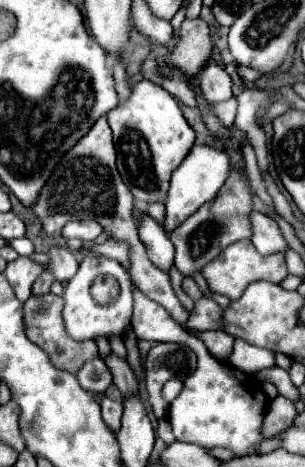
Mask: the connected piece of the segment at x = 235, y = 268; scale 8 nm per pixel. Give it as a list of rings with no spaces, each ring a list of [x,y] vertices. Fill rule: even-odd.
[[[239,240],[239,242],[231,244],[211,264],[207,264],[207,268],[203,268],[203,276],[205,276],[207,284],[209,284],[209,288],[215,294],[227,296],[229,300],[239,300],[241,294],[245,292],[245,288],[251,282],[267,280],[267,282],[279,284],[279,282],[283,282],[287,278],[287,274],[289,272],[287,272],[287,266],[285,266],[285,254],[283,252],[263,256],[263,254],[259,254],[255,250],[255,246],[249,240]]]

